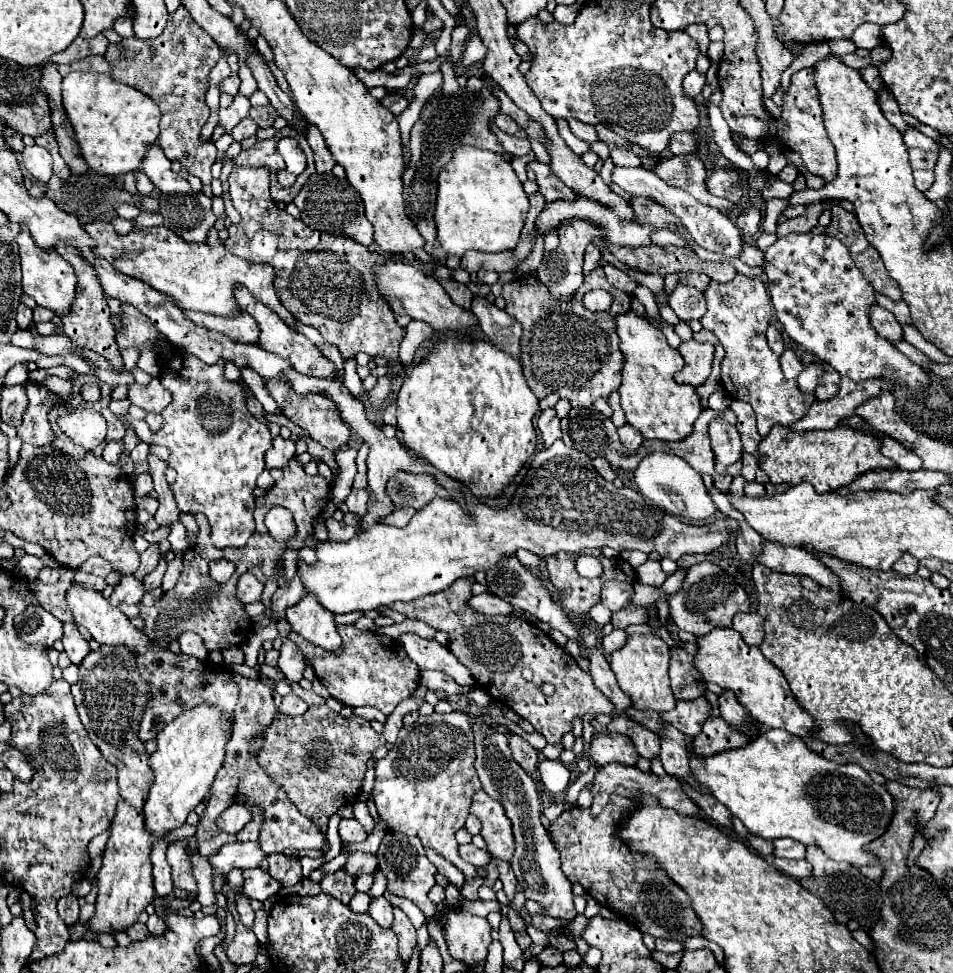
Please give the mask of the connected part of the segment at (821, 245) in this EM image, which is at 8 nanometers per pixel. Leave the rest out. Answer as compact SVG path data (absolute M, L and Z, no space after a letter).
M790 233L786 237L780 237L774 245L766 249L764 271L768 275L770 301L778 313L780 323L784 325L784 331L792 341L832 365L840 375L846 375L854 381L864 381L870 377L888 377L892 381L898 381L900 385L910 387L910 359L904 357L890 341L882 339L872 327L870 307L876 305L876 291L872 283L864 277L864 273L856 267L844 243L830 235Z

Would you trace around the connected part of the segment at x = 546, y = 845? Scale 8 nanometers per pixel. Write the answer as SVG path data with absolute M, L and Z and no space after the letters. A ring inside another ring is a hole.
M474 715L472 717L472 729L474 729L474 747L476 747L476 761L474 761L474 767L476 767L476 773L480 777L480 783L482 783L482 789L496 801L502 803L508 819L512 821L512 831L514 831L514 843L516 843L516 851L514 851L514 857L510 861L514 873L516 873L516 879L524 891L524 895L528 899L534 899L538 901L544 909L546 909L546 915L552 915L552 917L564 917L568 921L574 919L576 911L574 911L574 903L572 903L572 883L566 879L566 875L562 873L560 869L560 853L556 851L556 847L552 845L542 821L540 821L540 799L538 799L538 791L536 791L536 785L532 781L532 777L528 773L524 773L524 769L520 769L520 765L512 759L512 753L508 749L508 739L506 735L502 733L500 727L490 727L488 725L488 719L486 715Z

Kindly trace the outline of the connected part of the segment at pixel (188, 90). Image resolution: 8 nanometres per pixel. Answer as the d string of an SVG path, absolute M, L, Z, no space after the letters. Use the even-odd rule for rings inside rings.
M178 7L168 15L162 35L152 39L122 39L116 45L108 45L104 57L110 63L112 77L116 81L142 91L160 107L162 121L158 143L162 145L166 157L170 161L178 161L204 185L210 185L210 167L216 161L216 145L214 141L204 141L200 129L210 117L210 109L206 105L208 73L220 59L220 47L212 41L212 37L196 27L184 7Z

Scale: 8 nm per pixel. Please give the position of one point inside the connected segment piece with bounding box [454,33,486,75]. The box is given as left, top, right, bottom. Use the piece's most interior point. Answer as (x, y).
(475, 51)

